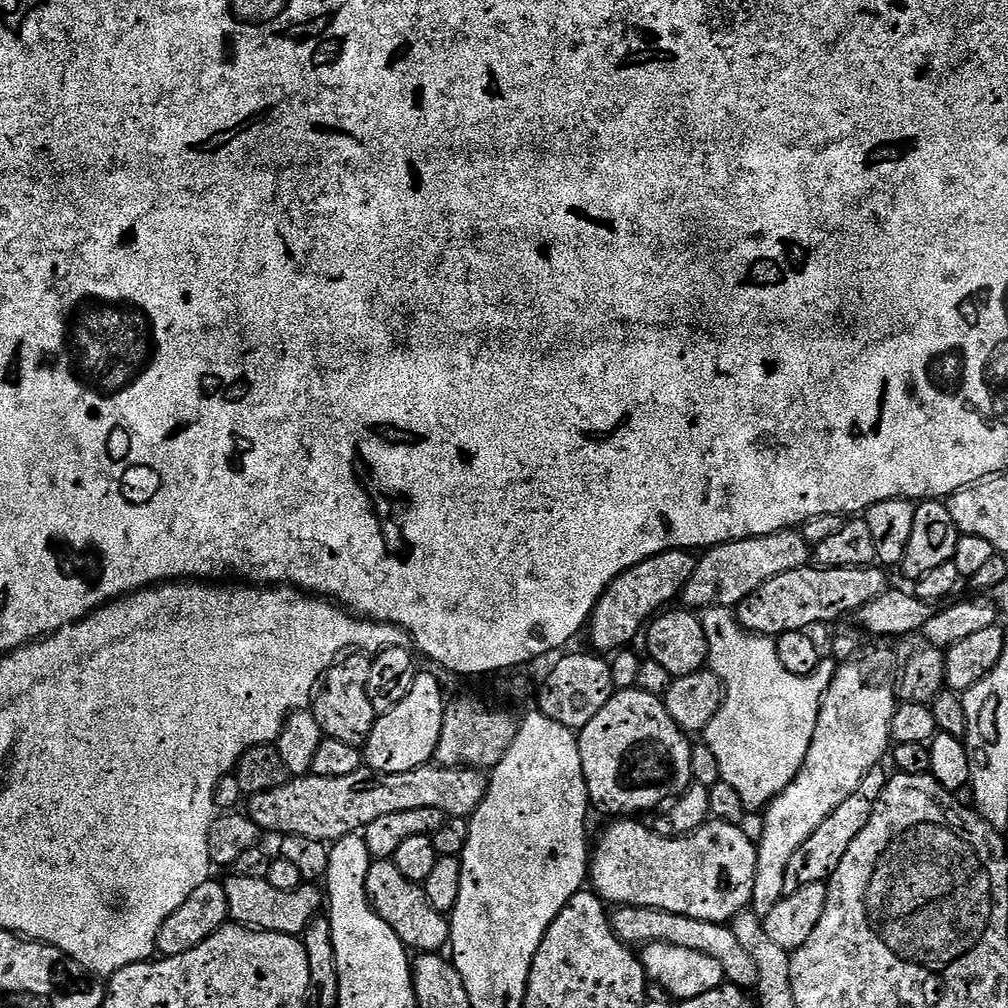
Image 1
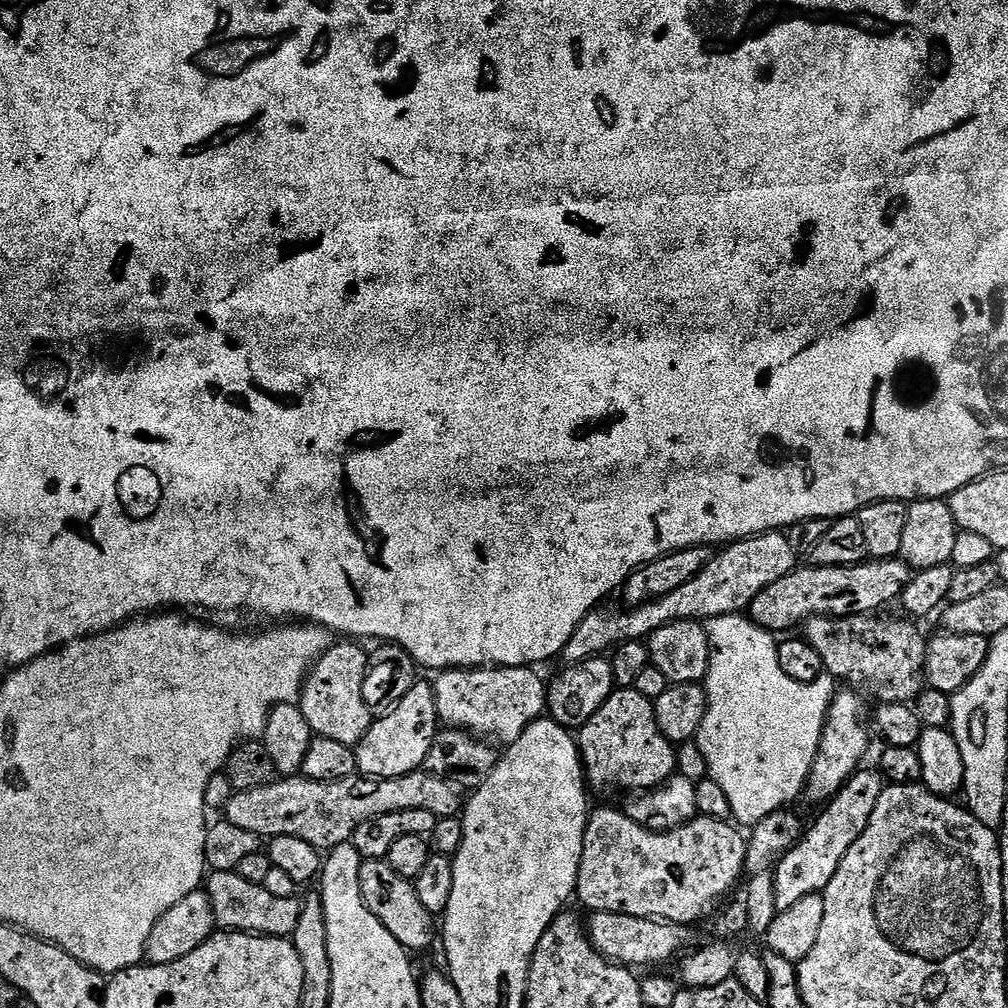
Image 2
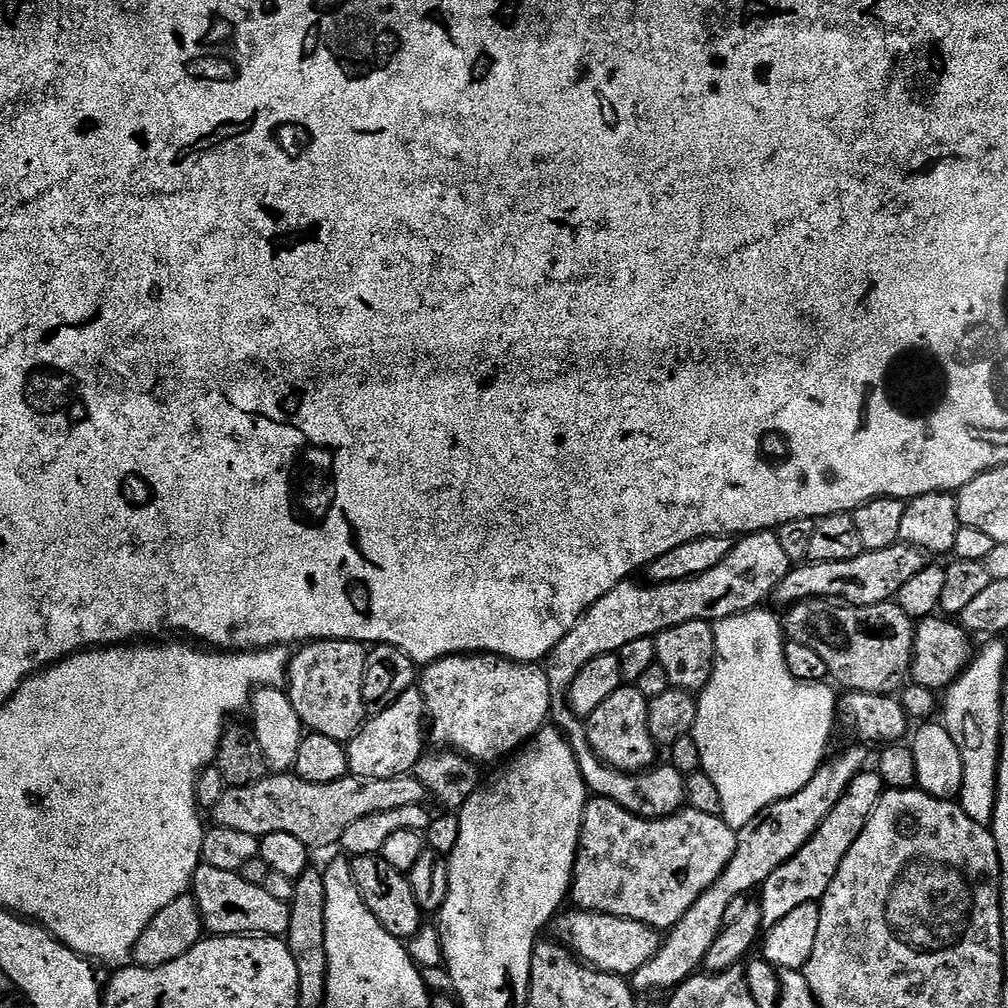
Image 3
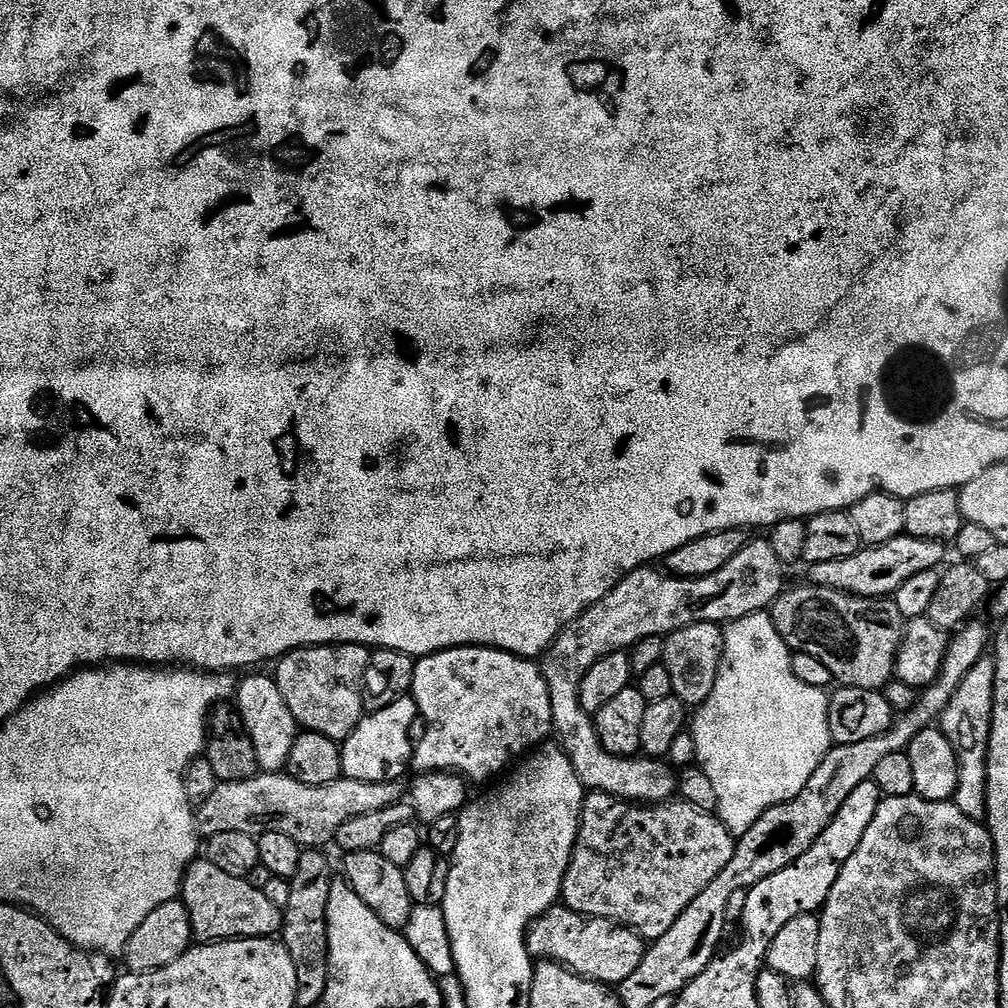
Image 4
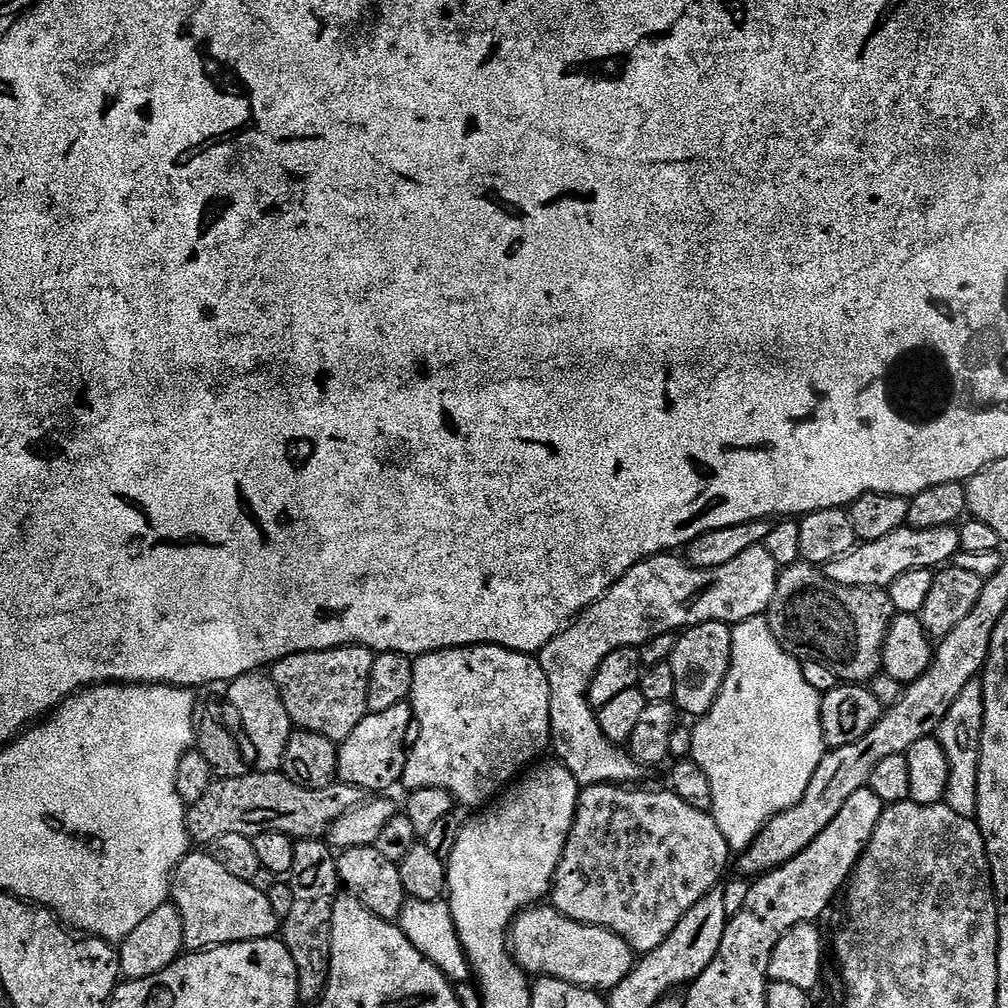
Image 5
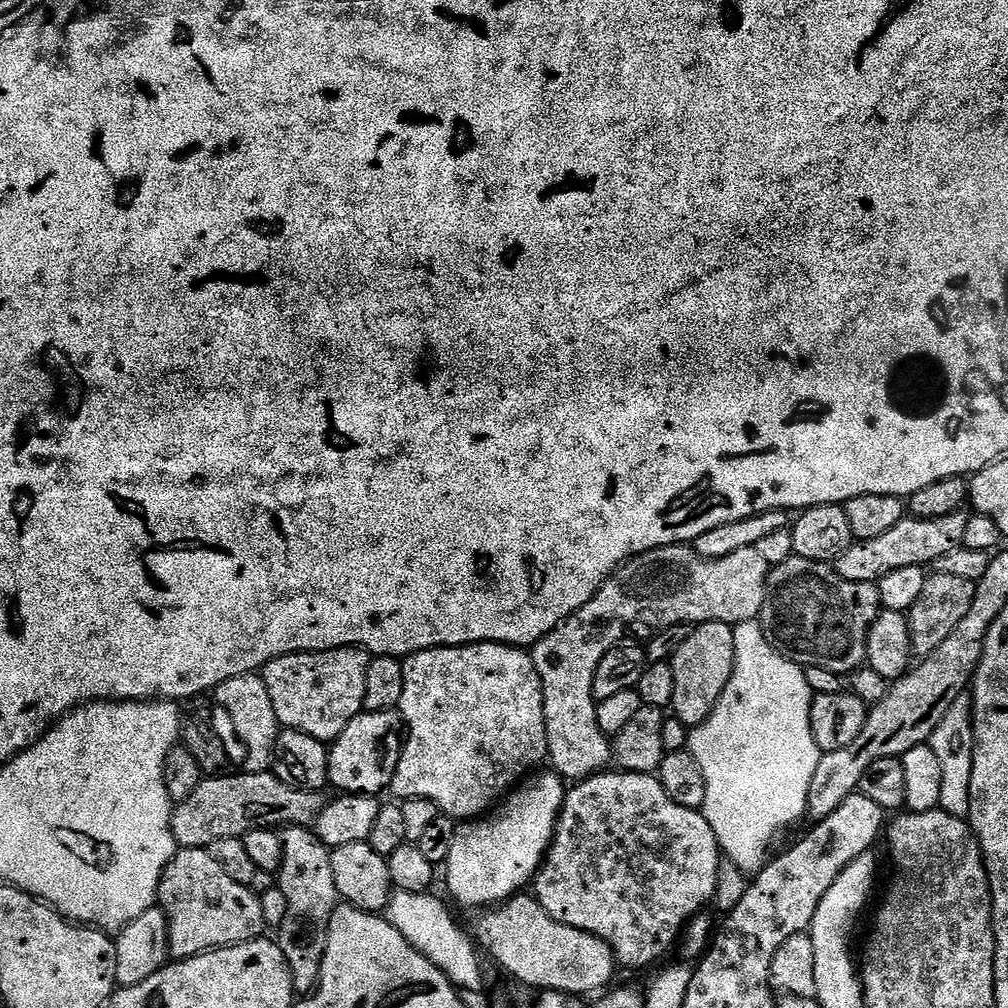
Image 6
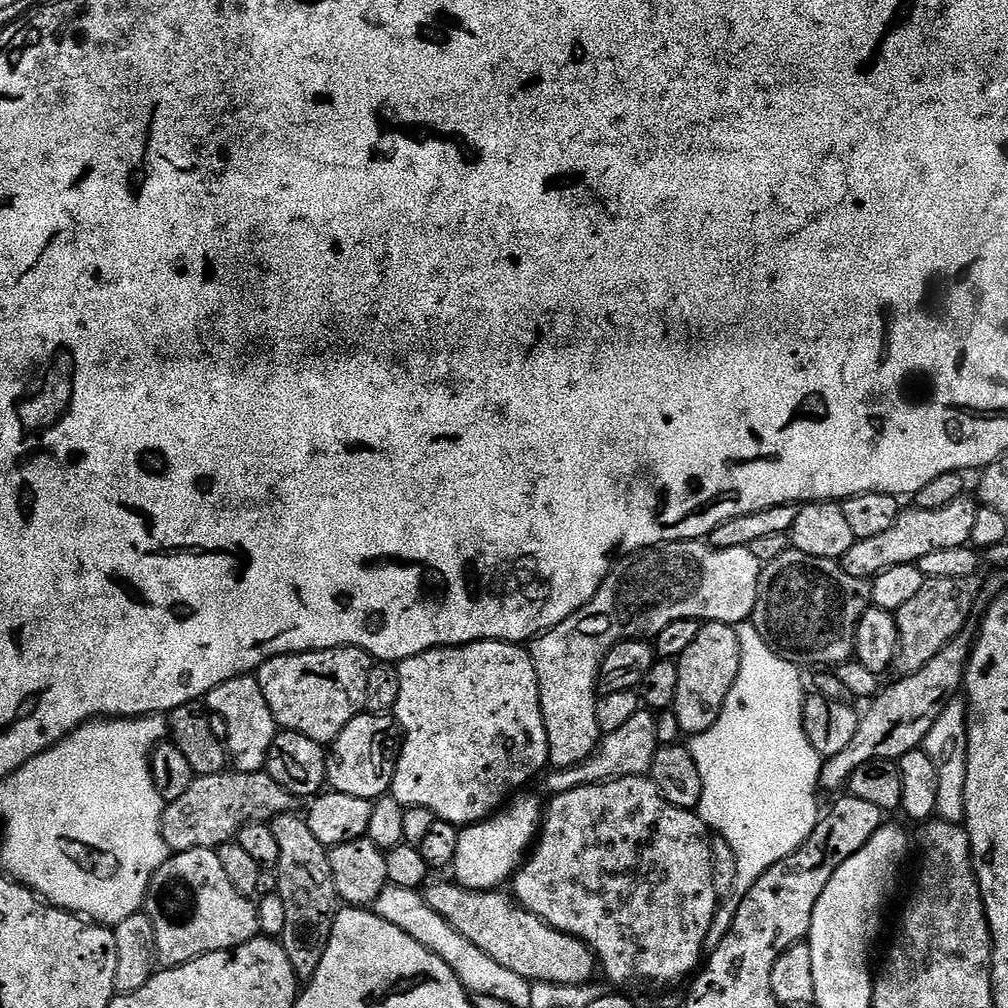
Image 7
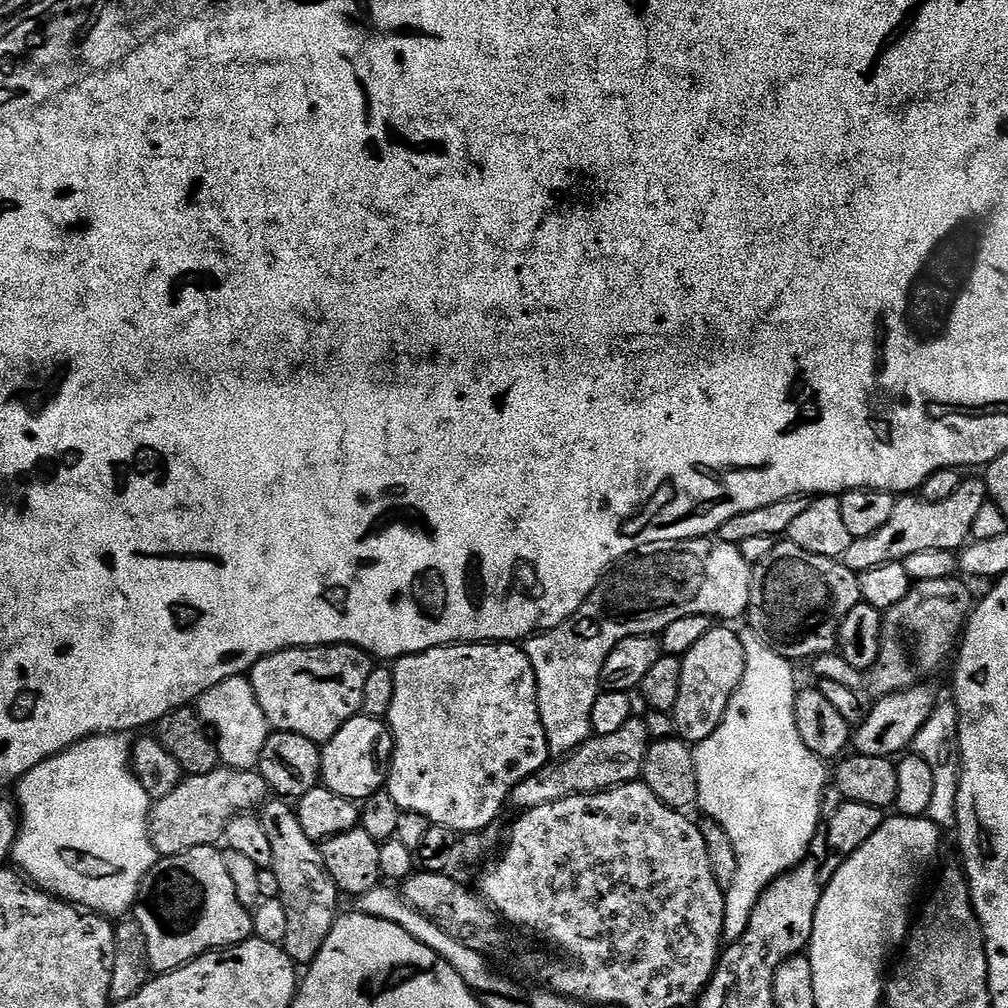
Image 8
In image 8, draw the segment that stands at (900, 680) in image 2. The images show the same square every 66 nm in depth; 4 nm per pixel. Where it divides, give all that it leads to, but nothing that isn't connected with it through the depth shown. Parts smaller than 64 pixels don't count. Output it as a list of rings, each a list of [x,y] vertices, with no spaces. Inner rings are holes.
[[[777,542],[774,550],[770,550],[770,554],[766,554],[766,558],[762,558],[762,562],[758,562],[752,569],[747,627],[786,659],[812,662],[820,655],[830,655],[837,651],[840,624],[854,610],[854,606],[861,603],[862,593],[857,573],[849,570],[839,559],[806,554],[806,550],[795,548],[790,542]]]

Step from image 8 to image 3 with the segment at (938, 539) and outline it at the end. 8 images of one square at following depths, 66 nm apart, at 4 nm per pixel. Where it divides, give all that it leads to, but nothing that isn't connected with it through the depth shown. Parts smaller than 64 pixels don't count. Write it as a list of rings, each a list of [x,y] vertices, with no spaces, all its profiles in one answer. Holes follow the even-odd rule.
[[[903,542],[886,550],[865,550],[858,558],[846,562],[804,562],[793,567],[782,578],[774,593],[774,600],[783,606],[800,604],[804,600],[831,598],[836,602],[858,606],[874,606],[889,603],[899,597],[902,586],[926,567],[925,553]]]

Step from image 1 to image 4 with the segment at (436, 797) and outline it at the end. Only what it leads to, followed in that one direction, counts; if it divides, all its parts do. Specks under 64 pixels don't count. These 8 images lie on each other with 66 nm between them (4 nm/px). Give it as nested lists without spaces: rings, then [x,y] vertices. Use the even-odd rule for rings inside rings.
[[[257,774],[242,782],[221,782],[195,809],[196,826],[201,837],[207,838],[214,834],[230,834],[241,832],[259,838],[262,834],[286,834],[294,838],[304,850],[320,850],[335,841],[338,830],[350,818],[358,818],[358,814],[374,814],[374,810],[386,810],[392,804],[401,803],[399,783],[383,784],[382,782],[358,782],[343,778],[330,782],[326,786],[306,786],[287,774]]]

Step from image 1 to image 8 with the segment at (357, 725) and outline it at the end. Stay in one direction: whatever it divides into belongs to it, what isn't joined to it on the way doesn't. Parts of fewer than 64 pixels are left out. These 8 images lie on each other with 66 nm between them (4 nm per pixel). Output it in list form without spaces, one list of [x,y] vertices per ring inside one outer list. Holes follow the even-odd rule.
[[[350,644],[322,648],[285,648],[283,652],[275,652],[259,660],[251,670],[250,679],[254,686],[254,698],[258,698],[262,714],[266,714],[269,725],[275,731],[302,734],[302,738],[323,742],[338,734],[338,730],[350,722],[350,718],[361,715],[362,694],[366,691],[366,678],[370,678],[373,667],[373,657]]]

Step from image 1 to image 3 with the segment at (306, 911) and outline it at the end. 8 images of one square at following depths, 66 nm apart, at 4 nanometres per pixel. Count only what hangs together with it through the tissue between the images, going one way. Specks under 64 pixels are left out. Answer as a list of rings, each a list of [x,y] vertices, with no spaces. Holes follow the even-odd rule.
[[[201,863],[192,880],[191,891],[202,914],[205,929],[213,936],[275,936],[287,937],[292,909],[289,901],[274,898],[263,883],[251,884],[247,875],[226,870],[214,870],[214,866]]]

